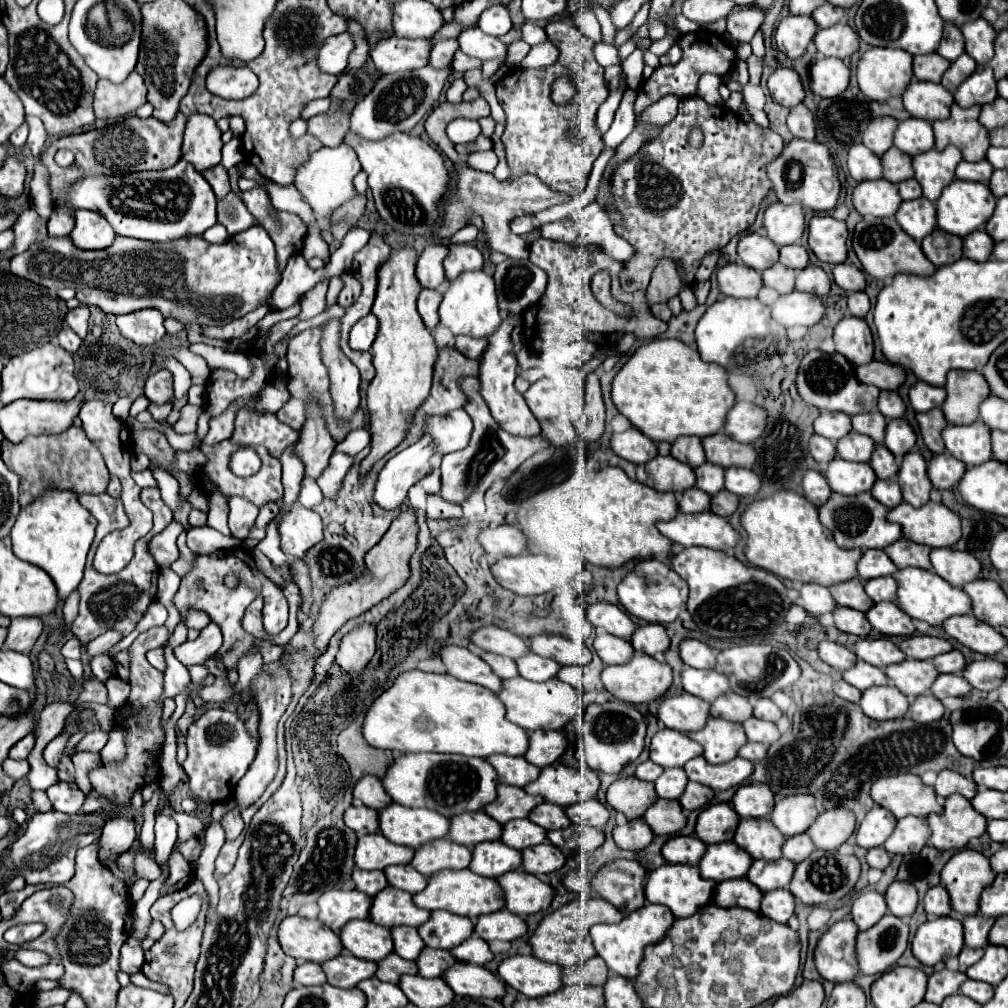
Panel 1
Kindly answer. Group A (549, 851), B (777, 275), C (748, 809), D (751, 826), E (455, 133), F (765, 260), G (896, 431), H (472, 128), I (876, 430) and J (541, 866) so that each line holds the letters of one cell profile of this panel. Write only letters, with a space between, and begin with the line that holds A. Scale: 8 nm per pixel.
A J
B
C
D
E H
F
G
I

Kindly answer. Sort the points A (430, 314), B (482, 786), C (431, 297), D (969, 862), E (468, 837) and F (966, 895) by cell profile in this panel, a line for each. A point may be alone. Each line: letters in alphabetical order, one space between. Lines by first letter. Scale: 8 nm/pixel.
A C
B
D F
E

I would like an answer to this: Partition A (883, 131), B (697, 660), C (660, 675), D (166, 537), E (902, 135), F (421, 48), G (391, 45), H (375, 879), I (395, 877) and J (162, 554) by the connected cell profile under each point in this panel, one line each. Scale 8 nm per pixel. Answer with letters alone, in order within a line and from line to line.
A
B
C
D J
E
F G
H
I

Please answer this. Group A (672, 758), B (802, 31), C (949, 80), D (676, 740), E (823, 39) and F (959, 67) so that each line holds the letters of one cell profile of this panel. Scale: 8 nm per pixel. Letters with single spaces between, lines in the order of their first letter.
A D
B
C F
E

